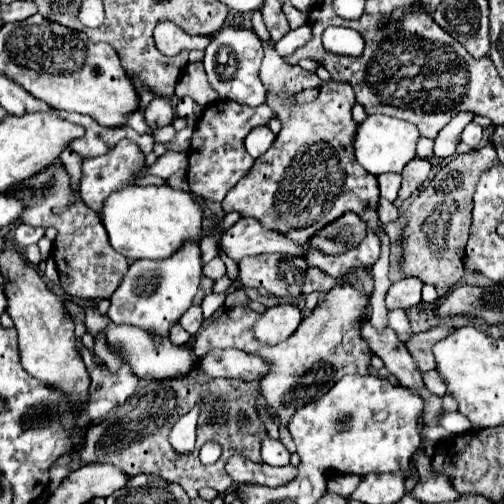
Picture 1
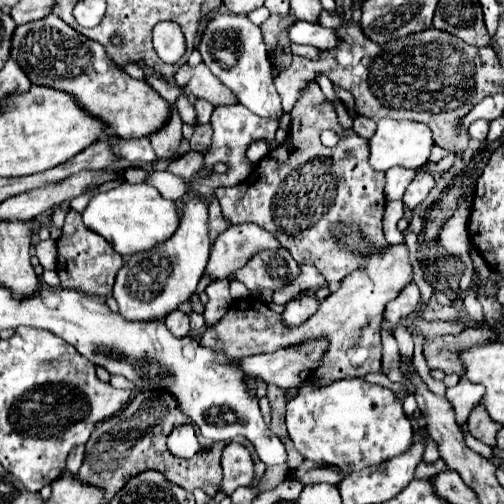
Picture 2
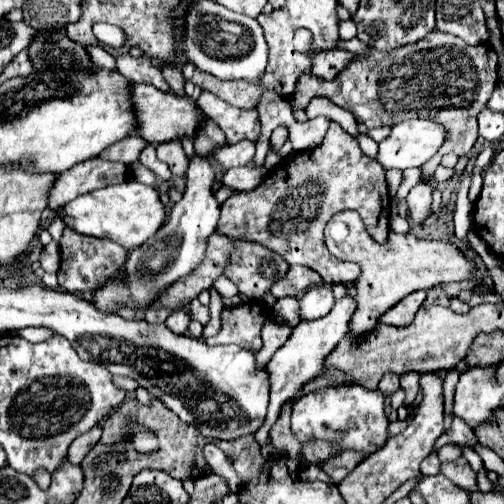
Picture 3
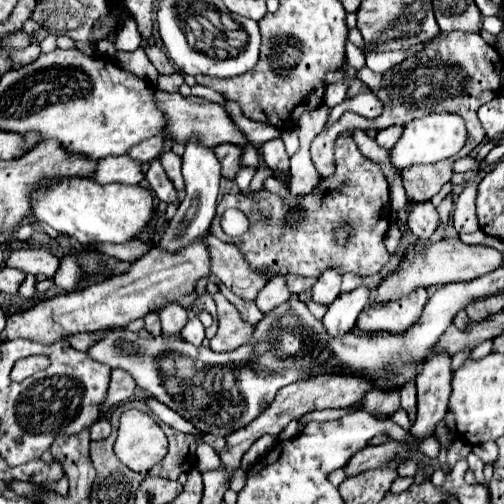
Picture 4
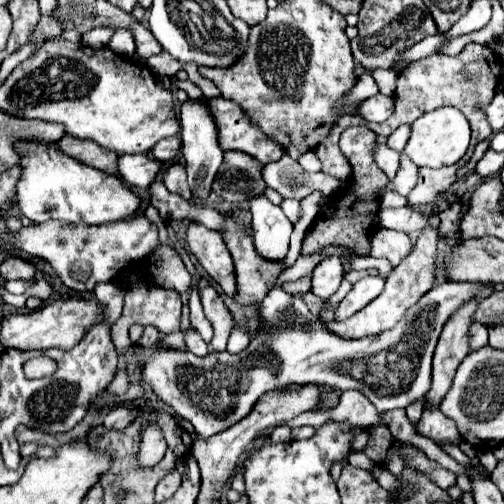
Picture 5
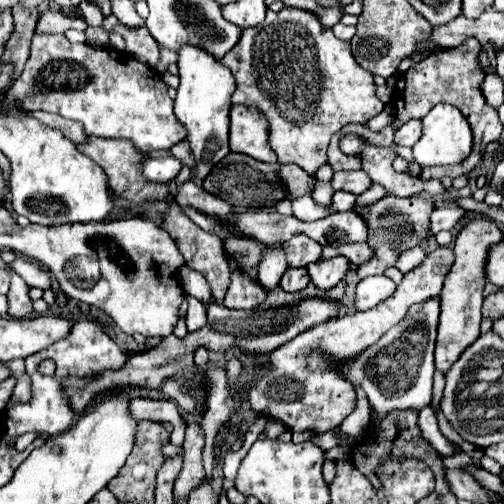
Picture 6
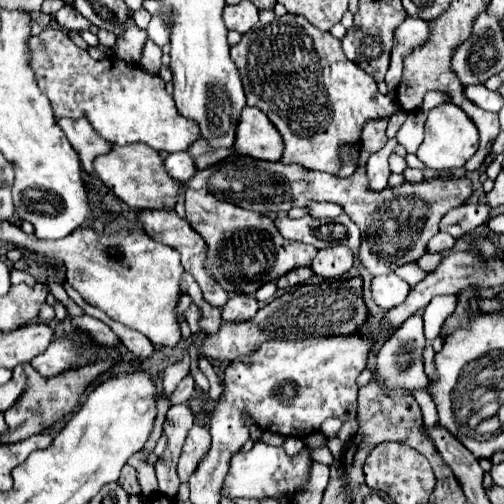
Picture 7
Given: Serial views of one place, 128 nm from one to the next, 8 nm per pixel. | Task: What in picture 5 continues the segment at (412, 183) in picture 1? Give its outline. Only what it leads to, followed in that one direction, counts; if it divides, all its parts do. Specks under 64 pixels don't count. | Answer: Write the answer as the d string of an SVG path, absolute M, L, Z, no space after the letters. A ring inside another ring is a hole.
M426 226L420 232L418 242L414 244L412 252L386 278L384 292L376 300L372 300L372 304L364 306L364 310L356 312L352 318L342 320L342 322L328 322L328 330L332 330L334 334L338 334L342 338L362 338L362 336L370 336L370 334L380 334L384 330L392 330L398 324L398 320L406 314L406 310L410 306L414 306L432 288L436 244L438 244L438 228Z

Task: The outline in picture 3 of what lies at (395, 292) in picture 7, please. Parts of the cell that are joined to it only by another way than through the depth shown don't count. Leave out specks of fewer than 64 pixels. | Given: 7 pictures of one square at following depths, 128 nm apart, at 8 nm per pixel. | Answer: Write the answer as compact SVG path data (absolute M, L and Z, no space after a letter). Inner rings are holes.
M350 298L336 300L334 308L324 318L318 318L314 322L300 322L294 328L292 336L286 340L286 344L276 350L276 354L272 356L272 360L266 366L268 378L270 378L269 405L264 424L256 436L258 442L268 438L268 432L278 418L280 404L284 404L286 400L292 400L292 396L296 396L298 388L304 388L304 384L308 384L308 380L316 380L316 376L332 376L332 380L344 380L344 372L340 372L340 368L326 366L326 356L348 334L348 320L354 310L356 310L354 300L350 300Z

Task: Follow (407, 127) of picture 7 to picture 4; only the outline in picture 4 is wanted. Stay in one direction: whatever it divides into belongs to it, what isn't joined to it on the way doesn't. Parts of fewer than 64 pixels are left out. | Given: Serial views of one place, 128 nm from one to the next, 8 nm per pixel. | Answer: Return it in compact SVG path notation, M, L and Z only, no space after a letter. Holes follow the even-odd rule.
M390 126L390 128L384 128L384 130L378 132L376 142L378 142L378 146L382 146L382 148L388 150L388 148L392 148L396 144L396 140L398 140L400 134L402 134L402 126Z

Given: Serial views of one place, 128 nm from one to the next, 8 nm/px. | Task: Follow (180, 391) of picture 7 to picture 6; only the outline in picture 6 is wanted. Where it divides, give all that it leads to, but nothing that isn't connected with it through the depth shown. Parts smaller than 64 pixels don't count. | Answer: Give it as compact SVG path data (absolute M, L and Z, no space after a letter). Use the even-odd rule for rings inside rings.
M134 398L130 400L130 416L134 420L154 420L154 422L170 422L174 426L172 432L172 444L182 444L184 434L184 420L178 412L178 406L174 402L164 400L146 400L146 398Z

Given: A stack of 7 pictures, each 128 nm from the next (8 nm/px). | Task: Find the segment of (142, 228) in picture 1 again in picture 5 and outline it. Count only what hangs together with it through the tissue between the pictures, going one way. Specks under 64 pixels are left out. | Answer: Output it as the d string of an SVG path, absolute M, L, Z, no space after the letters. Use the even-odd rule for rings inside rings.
M22 142L16 144L16 150L22 154L22 176L16 190L16 202L22 214L32 222L40 224L48 220L60 220L66 224L84 222L88 226L100 226L130 218L140 208L140 196L132 192L118 176L104 174L82 162L76 162L56 150L54 144Z

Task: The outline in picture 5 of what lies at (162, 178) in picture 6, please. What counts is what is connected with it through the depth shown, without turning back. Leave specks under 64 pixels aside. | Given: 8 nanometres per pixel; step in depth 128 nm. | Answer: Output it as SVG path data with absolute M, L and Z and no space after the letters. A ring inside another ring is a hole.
M132 154L118 158L118 178L122 178L128 186L148 188L150 182L160 174L162 164L150 160L146 154Z

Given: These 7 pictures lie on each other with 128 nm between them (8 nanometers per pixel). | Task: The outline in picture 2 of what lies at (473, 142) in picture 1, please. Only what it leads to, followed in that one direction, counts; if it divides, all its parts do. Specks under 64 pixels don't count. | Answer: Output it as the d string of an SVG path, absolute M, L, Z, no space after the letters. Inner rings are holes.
M486 120L472 122L470 128L468 128L468 134L470 134L472 140L480 140L482 142L486 138L486 134L488 134L488 122Z

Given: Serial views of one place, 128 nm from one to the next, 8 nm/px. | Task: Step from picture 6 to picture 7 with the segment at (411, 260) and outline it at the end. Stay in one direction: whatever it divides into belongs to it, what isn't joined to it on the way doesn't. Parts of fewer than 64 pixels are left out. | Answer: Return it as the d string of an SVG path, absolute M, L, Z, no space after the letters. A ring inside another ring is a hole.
M424 252L424 256L420 256L420 260L416 260L416 264L418 264L418 266L420 266L422 270L430 272L430 270L434 270L434 268L438 266L440 258L442 258L442 254L440 254L440 252L436 252L436 254L430 254L430 252Z

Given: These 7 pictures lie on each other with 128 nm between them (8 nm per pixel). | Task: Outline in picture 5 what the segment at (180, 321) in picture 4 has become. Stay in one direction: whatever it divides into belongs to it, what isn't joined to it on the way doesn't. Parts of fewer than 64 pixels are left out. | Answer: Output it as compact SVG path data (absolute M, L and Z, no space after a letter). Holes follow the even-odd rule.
M144 280L134 290L128 290L126 298L124 298L122 316L116 320L116 324L112 324L112 342L116 346L118 356L122 358L128 352L128 348L132 346L132 342L128 338L130 324L134 324L134 322L138 322L142 326L154 324L162 334L172 334L172 332L180 332L180 314L182 314L182 300L180 300L180 294L174 290L160 288L148 280Z

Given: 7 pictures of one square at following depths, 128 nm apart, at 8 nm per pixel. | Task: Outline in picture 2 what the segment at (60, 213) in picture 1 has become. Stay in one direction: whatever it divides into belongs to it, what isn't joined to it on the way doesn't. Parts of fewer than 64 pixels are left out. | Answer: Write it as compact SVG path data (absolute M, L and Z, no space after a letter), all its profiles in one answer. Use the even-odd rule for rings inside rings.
M68 212L64 228L62 228L62 236L58 238L58 262L56 262L56 272L60 276L60 286L70 288L70 290L80 290L84 294L110 294L116 274L122 268L124 260L118 252L114 252L114 248L100 236L96 236L96 232L92 232L90 228L84 228L82 216L78 212Z

